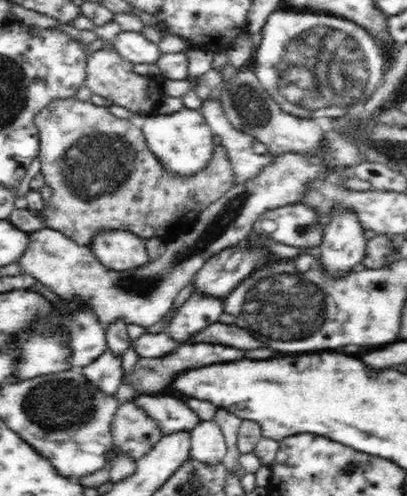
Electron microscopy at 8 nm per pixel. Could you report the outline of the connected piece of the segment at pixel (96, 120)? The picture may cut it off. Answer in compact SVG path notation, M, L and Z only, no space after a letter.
M63 98L53 100L35 116L40 139L40 172L45 184L52 188L52 196L45 201L41 217L47 227L63 233L80 245L89 244L96 232L129 231L144 240L159 237L166 244L181 236L205 208L219 200L234 184L233 167L228 152L221 145L214 146L213 156L205 168L193 176L171 174L152 154L138 121L119 119L91 101Z

